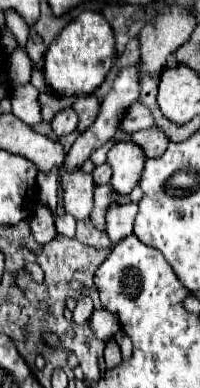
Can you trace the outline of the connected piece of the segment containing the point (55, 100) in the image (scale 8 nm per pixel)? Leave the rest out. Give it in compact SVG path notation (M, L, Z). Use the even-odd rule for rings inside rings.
M41 93L41 105L43 105L43 121L51 121L55 114L65 107L71 107L71 103L77 97L55 97L55 95L47 95Z

